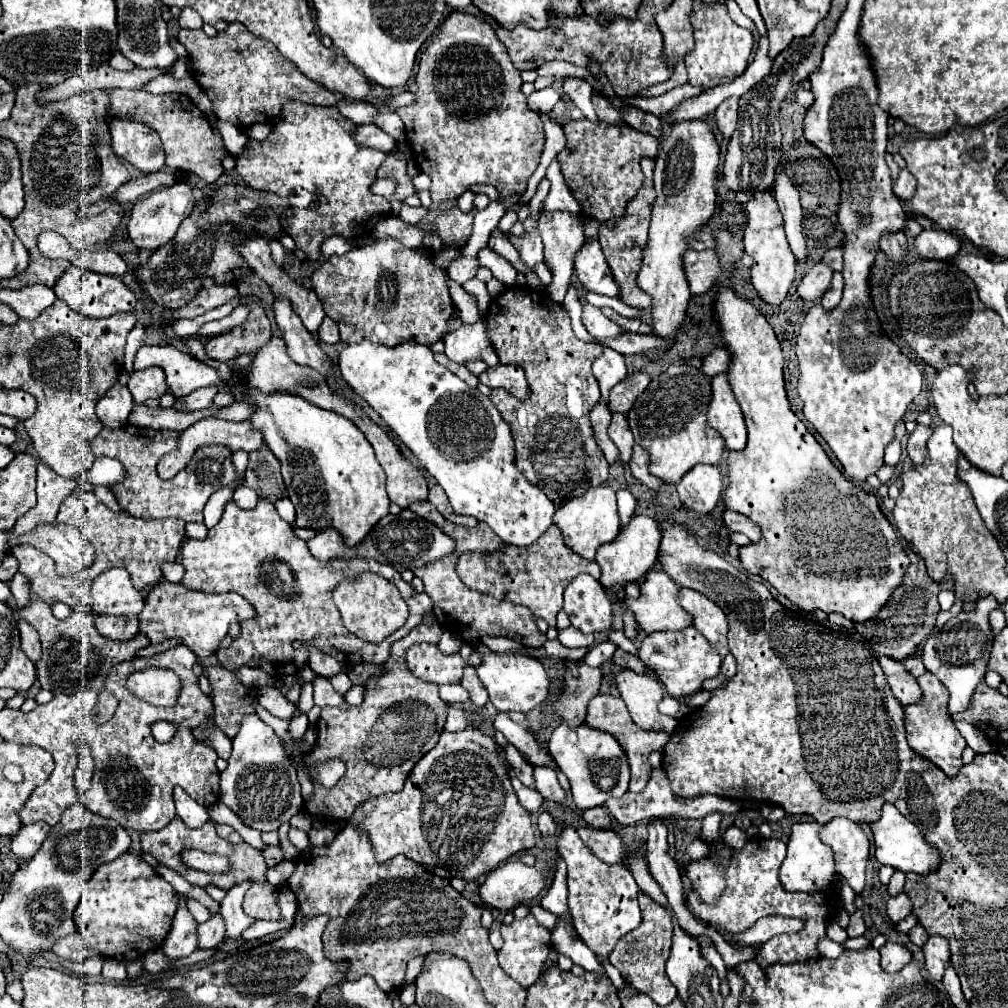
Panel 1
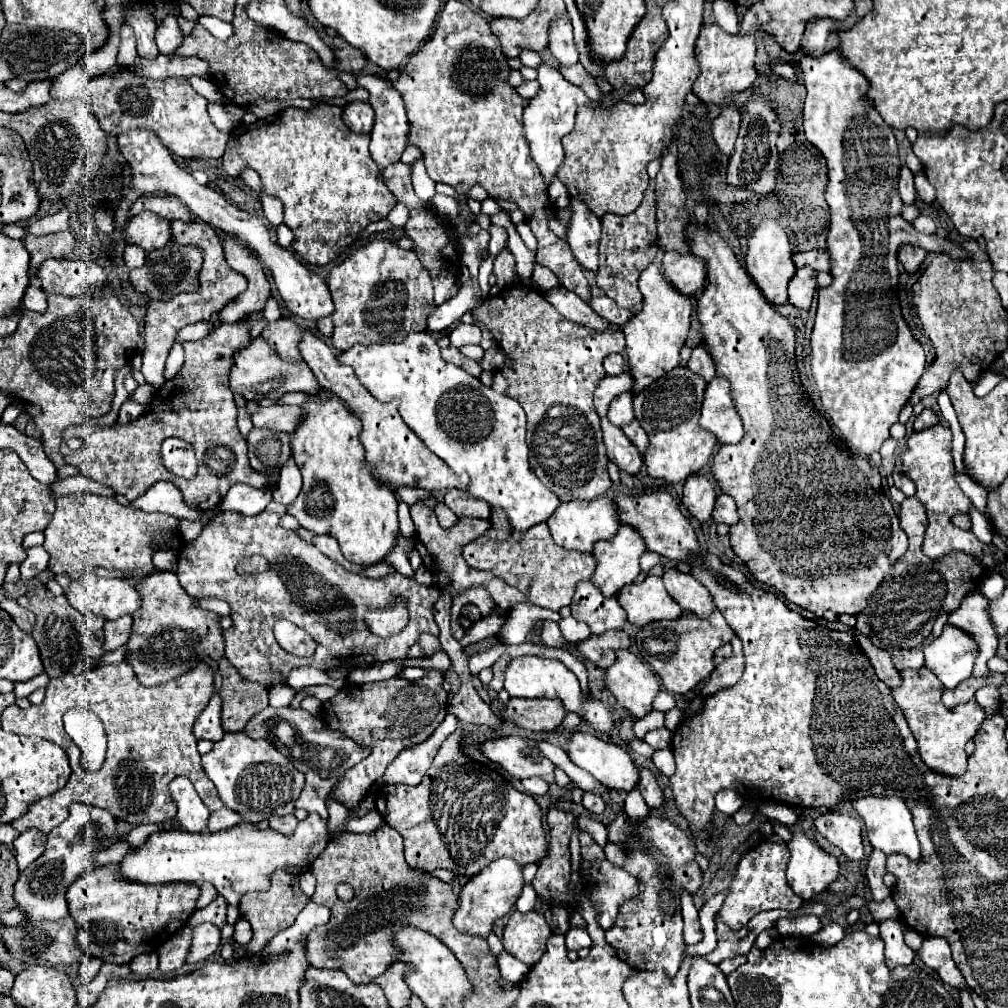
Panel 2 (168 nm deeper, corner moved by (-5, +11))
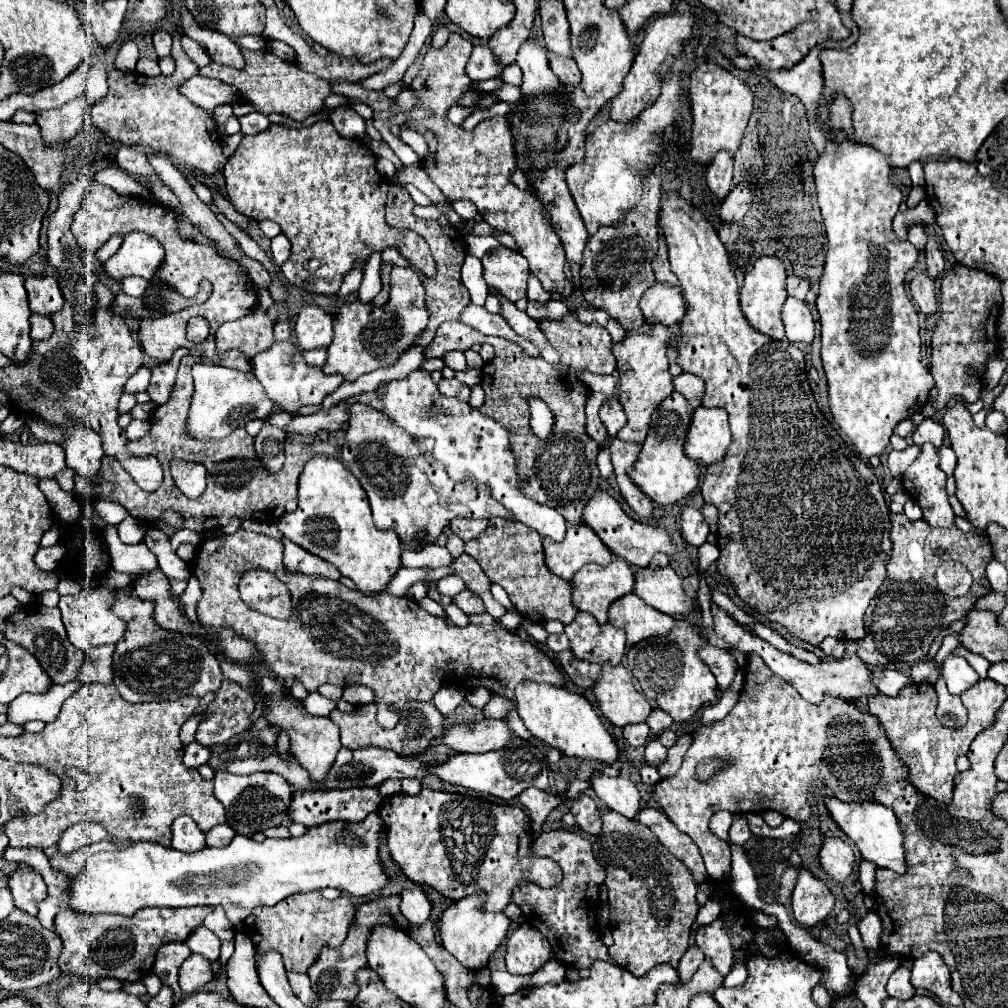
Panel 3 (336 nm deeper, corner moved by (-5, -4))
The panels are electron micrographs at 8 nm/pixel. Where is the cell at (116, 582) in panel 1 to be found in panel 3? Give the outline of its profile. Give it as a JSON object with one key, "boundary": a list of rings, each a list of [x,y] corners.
{"boundary":[[[93,588],[93,590],[83,590],[77,596],[61,596],[59,606],[61,606],[63,624],[65,624],[69,640],[77,648],[89,652],[95,646],[113,644],[121,640],[121,636],[125,634],[125,620],[121,620],[111,610],[113,602],[115,602],[115,592],[111,592],[109,588]]]}

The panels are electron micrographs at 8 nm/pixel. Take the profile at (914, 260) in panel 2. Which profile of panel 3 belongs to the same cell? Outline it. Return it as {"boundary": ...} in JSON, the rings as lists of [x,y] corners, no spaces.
{"boundary":[[[925,272],[917,274],[911,282],[909,282],[909,290],[911,296],[915,300],[915,304],[919,306],[919,310],[923,314],[933,314],[937,310],[937,298],[935,298],[935,280],[929,278]]]}

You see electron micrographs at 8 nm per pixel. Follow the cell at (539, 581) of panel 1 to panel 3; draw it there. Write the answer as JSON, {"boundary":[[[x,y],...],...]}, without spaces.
{"boundary":[[[491,518],[489,528],[479,538],[465,544],[465,552],[479,562],[491,582],[503,586],[517,612],[521,612],[527,620],[537,624],[549,620],[569,624],[577,616],[579,608],[573,604],[573,586],[547,568],[541,536],[521,522]]]}

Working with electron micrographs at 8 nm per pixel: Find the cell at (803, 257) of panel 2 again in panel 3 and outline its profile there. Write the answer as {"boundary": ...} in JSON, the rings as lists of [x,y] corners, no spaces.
{"boundary":[[[795,274],[787,276],[787,294],[797,296],[799,300],[805,300],[805,294],[811,290],[811,280],[809,278],[799,278]]]}

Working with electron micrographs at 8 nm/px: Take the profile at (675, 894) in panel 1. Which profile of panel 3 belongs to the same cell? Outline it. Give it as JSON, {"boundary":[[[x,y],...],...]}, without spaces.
{"boundary":[[[691,944],[689,950],[681,958],[681,964],[677,966],[681,982],[685,982],[685,980],[689,980],[689,976],[693,976],[693,972],[699,968],[699,964],[703,962],[703,958],[705,958],[705,954],[697,948],[697,944]]]}

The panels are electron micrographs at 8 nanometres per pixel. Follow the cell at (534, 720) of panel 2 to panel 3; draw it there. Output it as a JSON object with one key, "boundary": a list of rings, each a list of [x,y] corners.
{"boundary":[[[481,720],[467,724],[453,724],[445,732],[445,744],[457,752],[489,752],[499,750],[509,744],[513,730],[507,720]]]}

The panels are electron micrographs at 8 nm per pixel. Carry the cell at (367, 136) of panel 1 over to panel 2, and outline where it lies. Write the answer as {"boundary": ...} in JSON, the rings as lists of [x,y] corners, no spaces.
{"boundary":[[[351,101],[343,107],[343,121],[355,133],[371,133],[375,113],[369,103],[365,101]]]}

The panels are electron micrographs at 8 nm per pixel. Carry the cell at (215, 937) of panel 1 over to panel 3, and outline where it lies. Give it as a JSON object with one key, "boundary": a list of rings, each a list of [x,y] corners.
{"boundary":[[[191,954],[179,968],[179,986],[185,994],[197,992],[205,982],[213,978],[211,960],[201,954]]]}

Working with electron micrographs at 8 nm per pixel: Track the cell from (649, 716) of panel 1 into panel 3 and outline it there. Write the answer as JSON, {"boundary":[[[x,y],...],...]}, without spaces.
{"boundary":[[[603,664],[601,680],[593,688],[599,708],[613,726],[641,724],[653,712],[653,702],[635,688],[631,674],[623,664]]]}

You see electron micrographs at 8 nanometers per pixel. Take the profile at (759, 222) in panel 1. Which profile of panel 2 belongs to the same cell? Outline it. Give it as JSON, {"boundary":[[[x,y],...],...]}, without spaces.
{"boundary":[[[763,219],[761,225],[757,227],[757,231],[749,239],[745,269],[747,269],[749,277],[753,279],[753,283],[759,287],[759,291],[763,293],[763,297],[767,297],[767,301],[773,305],[783,305],[787,299],[787,283],[795,273],[791,255],[793,255],[791,243],[789,243],[785,231],[781,229],[781,225],[773,219]]]}

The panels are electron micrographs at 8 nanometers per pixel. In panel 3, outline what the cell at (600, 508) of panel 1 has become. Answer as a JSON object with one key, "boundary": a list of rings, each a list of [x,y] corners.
{"boundary":[[[585,524],[569,526],[563,542],[543,538],[543,550],[549,570],[565,580],[571,580],[589,562],[607,566],[613,560],[613,552]]]}

